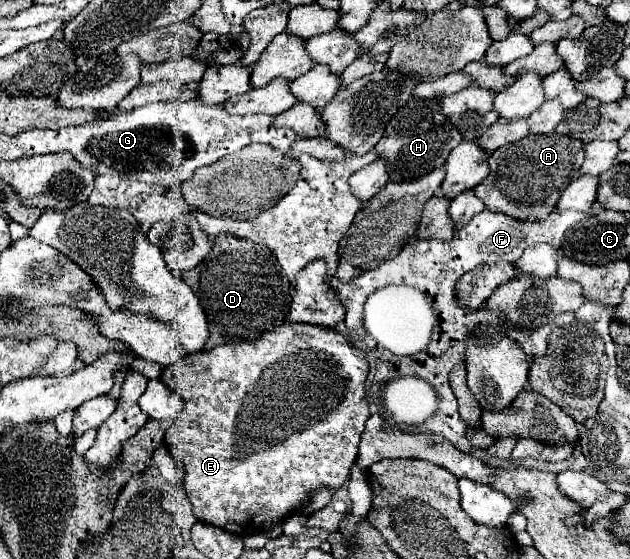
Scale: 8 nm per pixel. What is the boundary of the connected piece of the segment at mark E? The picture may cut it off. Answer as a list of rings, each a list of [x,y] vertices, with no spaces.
[[[283,324],[283,326],[277,326],[273,332],[265,332],[253,342],[215,346],[213,350],[201,350],[197,354],[187,354],[175,364],[165,366],[161,372],[161,382],[167,384],[173,392],[177,392],[185,402],[185,408],[179,412],[179,416],[173,420],[173,424],[165,432],[165,444],[169,452],[173,454],[173,458],[185,470],[185,488],[193,504],[195,516],[201,522],[219,526],[227,532],[249,534],[251,530],[245,524],[281,522],[287,516],[291,516],[291,512],[297,510],[299,502],[309,492],[317,488],[325,486],[325,488],[339,490],[349,476],[349,468],[355,464],[355,458],[359,452],[359,438],[361,438],[361,432],[365,430],[367,418],[371,416],[369,402],[365,400],[367,374],[369,374],[369,362],[365,358],[365,352],[355,348],[345,338],[345,334],[337,332],[335,328],[317,328],[317,324]]]

